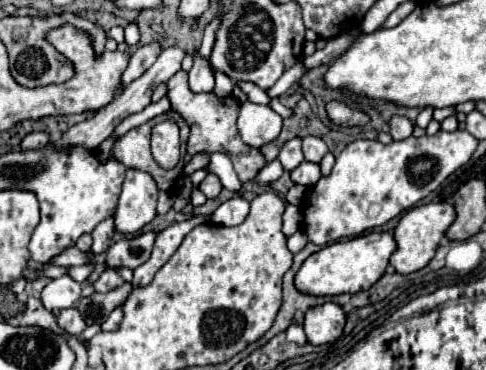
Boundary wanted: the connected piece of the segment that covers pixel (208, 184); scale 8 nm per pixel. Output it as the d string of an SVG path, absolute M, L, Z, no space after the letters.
M208 174L208 176L202 180L200 190L206 194L206 198L216 198L216 196L220 194L220 190L222 190L222 184L220 184L220 180L218 180L216 174Z

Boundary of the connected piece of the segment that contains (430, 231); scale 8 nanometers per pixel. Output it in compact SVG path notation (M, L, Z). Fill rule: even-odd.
M446 200L446 202L430 202L430 204L416 206L416 208L408 210L400 218L398 226L394 228L394 238L396 238L398 248L392 254L390 264L396 268L396 272L410 274L410 272L416 272L416 270L428 266L428 262L436 254L436 248L438 248L442 236L446 234L446 230L450 228L454 218L456 218L456 208L454 208L454 202L450 202L450 200Z

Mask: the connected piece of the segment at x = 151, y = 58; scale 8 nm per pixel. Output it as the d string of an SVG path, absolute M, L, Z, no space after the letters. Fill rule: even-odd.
M148 44L148 46L140 46L132 58L130 58L130 64L126 68L126 72L122 74L122 82L120 82L120 92L124 92L124 88L128 88L128 84L132 84L132 80L140 78L158 58L160 54L160 44Z

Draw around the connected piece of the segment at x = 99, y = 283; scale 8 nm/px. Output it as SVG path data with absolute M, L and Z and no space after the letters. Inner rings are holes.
M106 268L106 270L102 272L102 276L94 282L94 290L96 290L96 292L110 292L110 290L114 290L116 286L122 286L122 284L124 284L122 276L120 276L116 270Z

